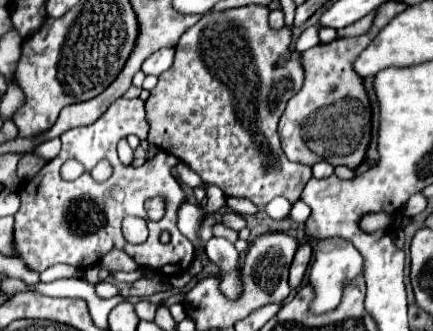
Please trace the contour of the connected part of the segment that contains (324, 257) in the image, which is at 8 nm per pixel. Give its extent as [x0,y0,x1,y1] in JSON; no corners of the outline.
[309,237,363,315]

